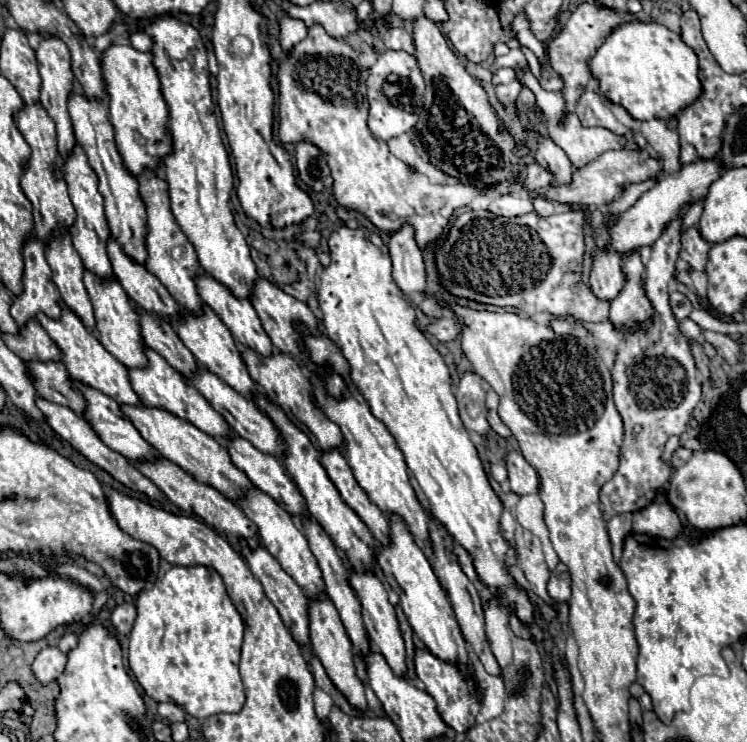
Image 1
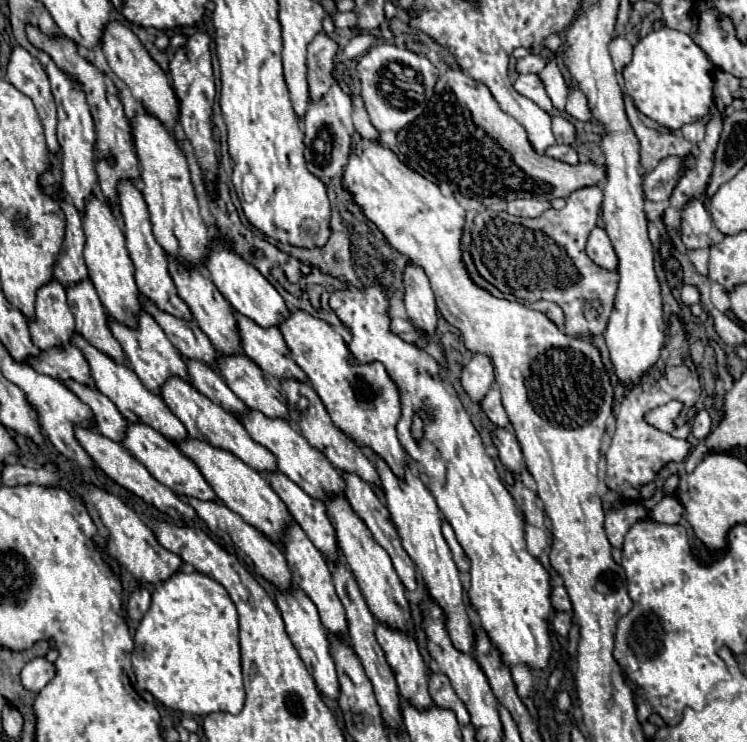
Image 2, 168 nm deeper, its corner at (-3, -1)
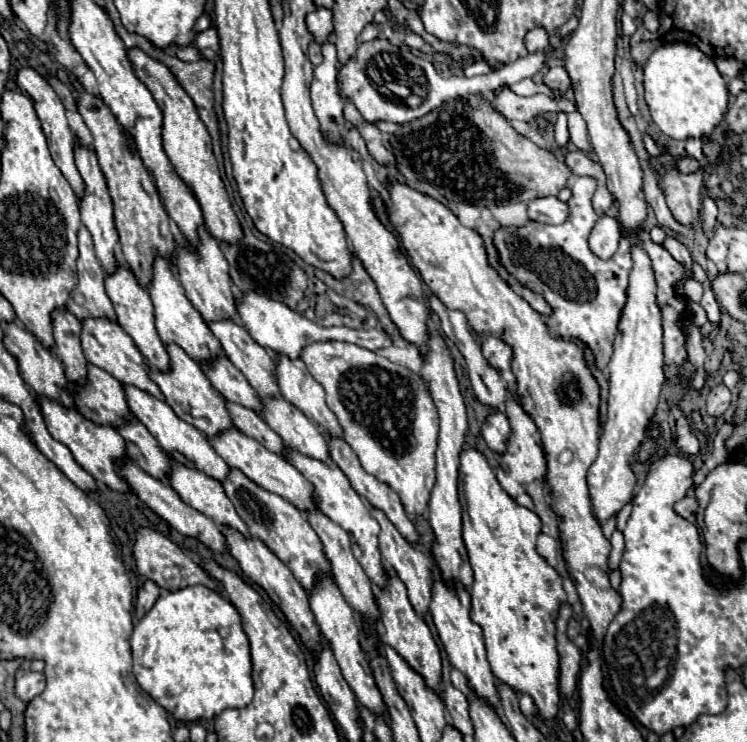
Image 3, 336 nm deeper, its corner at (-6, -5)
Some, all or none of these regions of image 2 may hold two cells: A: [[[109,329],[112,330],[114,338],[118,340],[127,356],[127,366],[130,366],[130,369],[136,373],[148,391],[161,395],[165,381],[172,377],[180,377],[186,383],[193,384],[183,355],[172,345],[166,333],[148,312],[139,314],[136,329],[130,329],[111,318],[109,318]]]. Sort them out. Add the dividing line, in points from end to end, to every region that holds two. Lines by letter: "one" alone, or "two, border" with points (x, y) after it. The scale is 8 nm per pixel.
A: one

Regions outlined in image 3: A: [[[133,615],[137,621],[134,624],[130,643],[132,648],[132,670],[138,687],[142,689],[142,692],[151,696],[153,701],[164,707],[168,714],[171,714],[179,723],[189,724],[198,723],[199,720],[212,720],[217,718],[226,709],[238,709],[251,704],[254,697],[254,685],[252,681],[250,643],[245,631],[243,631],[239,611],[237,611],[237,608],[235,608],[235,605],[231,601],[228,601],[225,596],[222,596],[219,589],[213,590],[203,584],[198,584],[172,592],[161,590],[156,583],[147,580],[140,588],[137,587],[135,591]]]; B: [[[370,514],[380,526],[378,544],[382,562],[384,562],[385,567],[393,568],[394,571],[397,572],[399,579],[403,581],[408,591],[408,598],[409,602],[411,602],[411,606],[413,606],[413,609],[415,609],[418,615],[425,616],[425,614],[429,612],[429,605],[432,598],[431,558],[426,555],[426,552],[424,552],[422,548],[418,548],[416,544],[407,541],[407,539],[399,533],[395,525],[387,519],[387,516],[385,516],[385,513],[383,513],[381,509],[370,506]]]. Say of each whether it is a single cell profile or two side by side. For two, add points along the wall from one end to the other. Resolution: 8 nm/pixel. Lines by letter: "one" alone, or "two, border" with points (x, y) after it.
A: two, border (161, 590), (150, 609), (137, 620)
B: one

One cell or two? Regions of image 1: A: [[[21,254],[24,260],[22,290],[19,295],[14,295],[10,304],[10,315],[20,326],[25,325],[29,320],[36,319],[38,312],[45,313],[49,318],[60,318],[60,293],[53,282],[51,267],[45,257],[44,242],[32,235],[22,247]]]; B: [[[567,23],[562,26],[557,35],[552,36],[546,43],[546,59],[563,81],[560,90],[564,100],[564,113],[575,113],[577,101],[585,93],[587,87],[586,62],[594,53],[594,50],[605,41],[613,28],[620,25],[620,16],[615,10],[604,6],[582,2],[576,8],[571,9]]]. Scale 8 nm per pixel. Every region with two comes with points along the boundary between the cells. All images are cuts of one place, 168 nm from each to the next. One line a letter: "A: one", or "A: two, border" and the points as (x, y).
A: one
B: one

